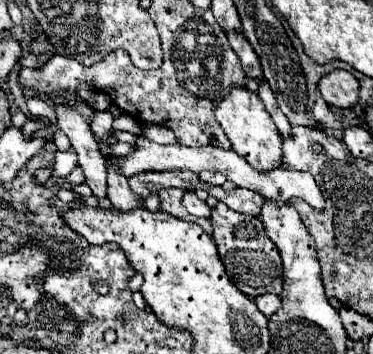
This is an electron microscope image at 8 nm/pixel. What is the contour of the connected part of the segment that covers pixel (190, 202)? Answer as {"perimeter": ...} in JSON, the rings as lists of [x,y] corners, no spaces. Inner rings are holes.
{"perimeter":[[[186,192],[184,194],[184,202],[182,202],[184,206],[186,206],[186,210],[190,212],[190,214],[194,214],[194,216],[202,216],[202,218],[208,218],[210,216],[210,212],[212,212],[212,208],[204,202],[204,200],[200,200],[194,192]]]}

